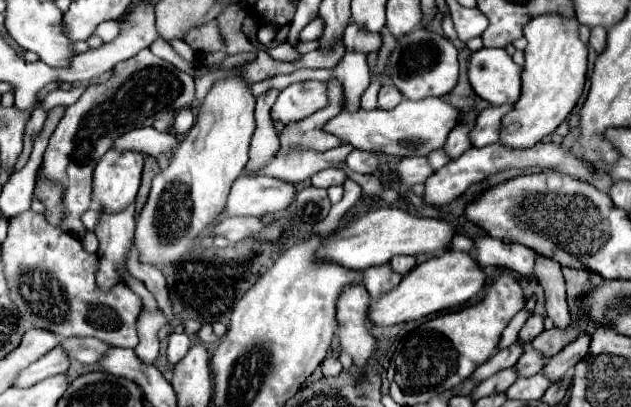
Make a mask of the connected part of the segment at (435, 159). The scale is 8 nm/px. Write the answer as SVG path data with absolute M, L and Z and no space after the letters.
M439 149L439 151L433 151L433 153L429 153L429 165L431 165L431 169L433 171L437 171L437 169L441 169L443 165L447 165L449 163L449 157L445 155L445 151L443 149Z

